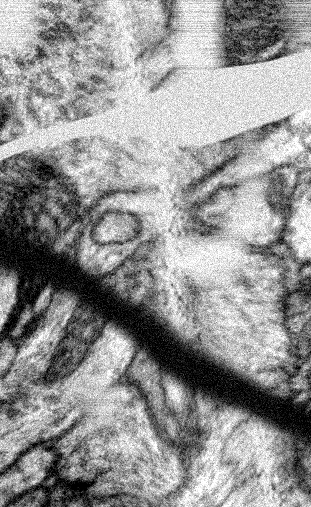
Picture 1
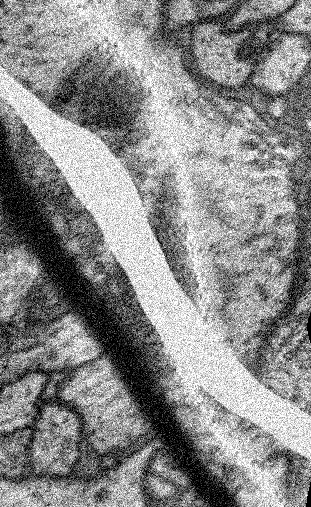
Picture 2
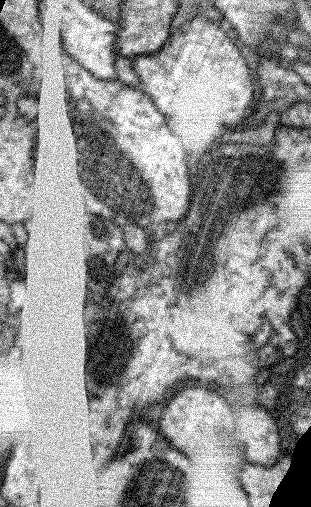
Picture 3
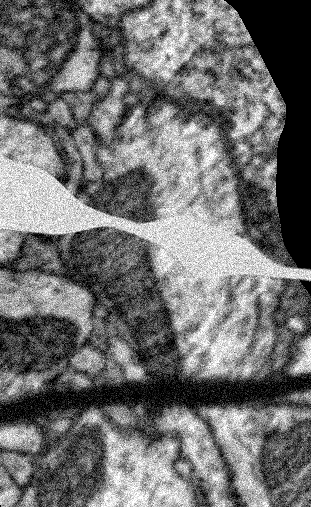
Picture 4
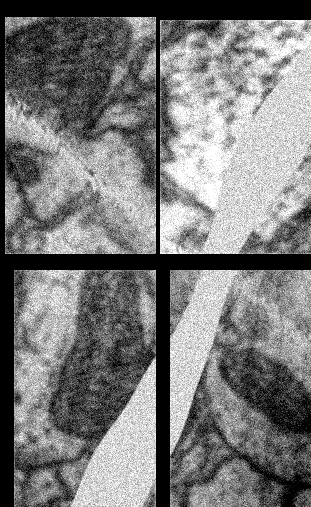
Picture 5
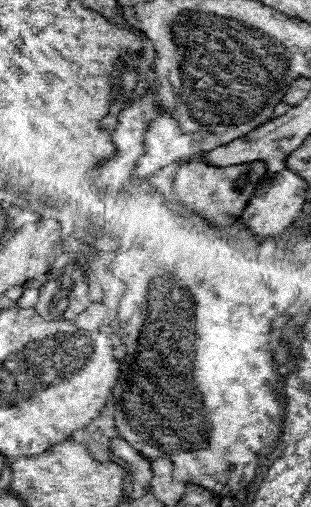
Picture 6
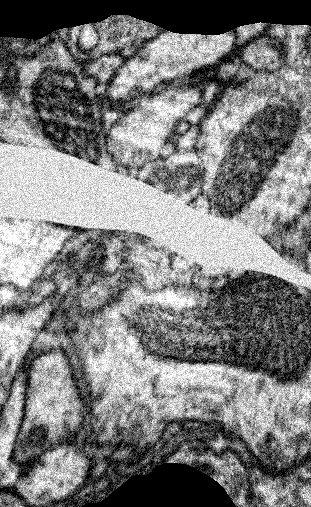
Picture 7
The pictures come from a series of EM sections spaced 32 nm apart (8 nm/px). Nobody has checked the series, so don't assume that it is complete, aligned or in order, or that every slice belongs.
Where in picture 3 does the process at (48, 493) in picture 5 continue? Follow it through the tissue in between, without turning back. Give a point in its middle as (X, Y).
(302, 114)

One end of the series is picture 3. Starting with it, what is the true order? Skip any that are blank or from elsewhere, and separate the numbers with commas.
3, 2, 4, 6, 7, 5, 1

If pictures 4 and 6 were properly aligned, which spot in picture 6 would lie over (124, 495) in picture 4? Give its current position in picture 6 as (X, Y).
(40, 130)

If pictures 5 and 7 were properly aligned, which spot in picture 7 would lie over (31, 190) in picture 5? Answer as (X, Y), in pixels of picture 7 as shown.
(56, 434)

